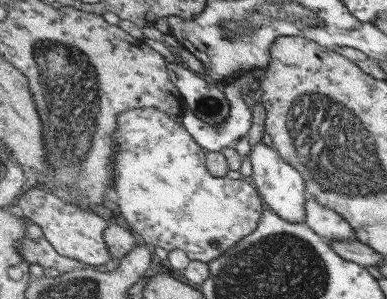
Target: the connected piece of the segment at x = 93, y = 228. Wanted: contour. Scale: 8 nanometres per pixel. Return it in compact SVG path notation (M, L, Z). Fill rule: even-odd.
M47 187L26 191L17 199L17 204L18 212L38 226L41 226L45 237L61 255L75 258L94 268L106 265L107 262L112 260L111 252L104 236L105 230L109 225L108 221L101 216L91 213L90 210L82 210L76 205L76 202L65 201L62 197L59 198Z

